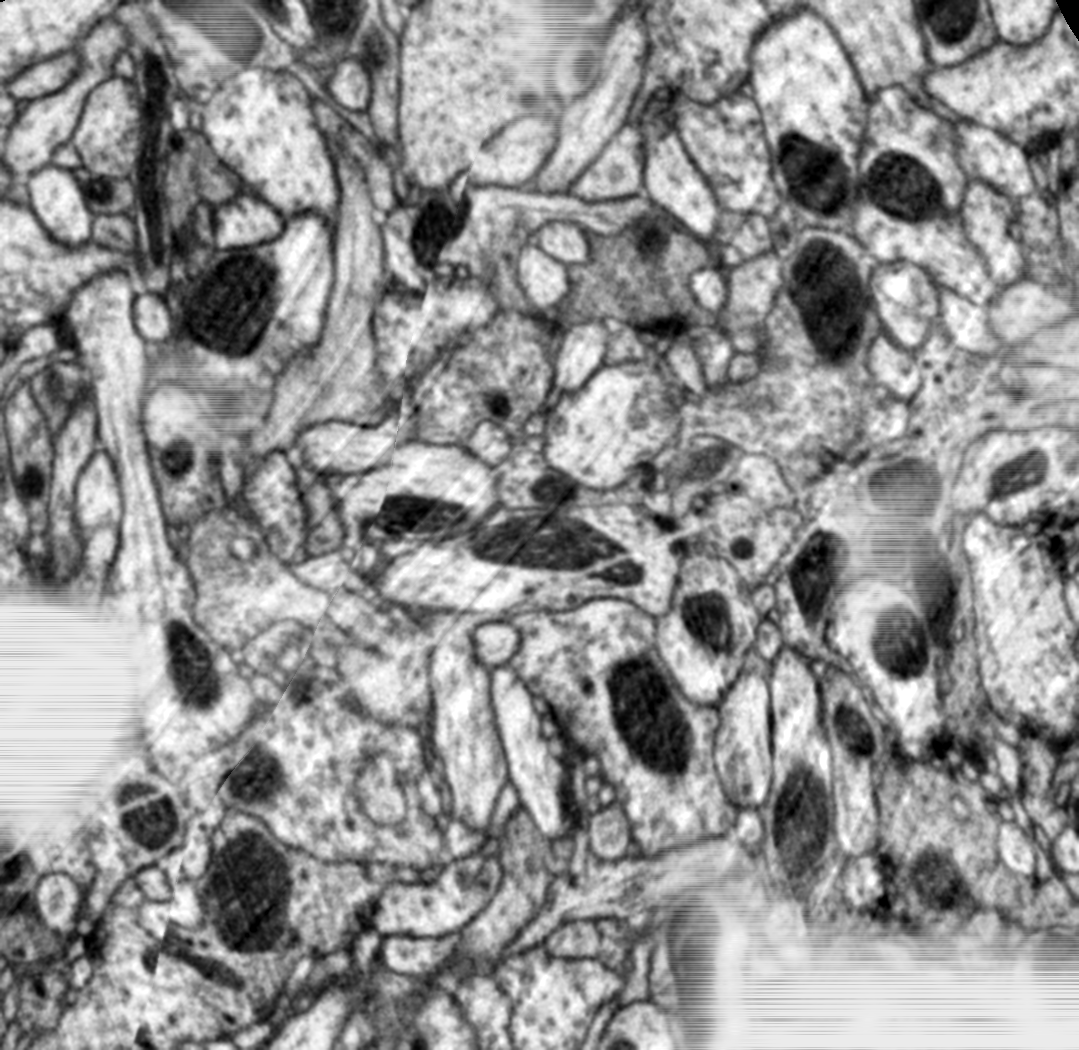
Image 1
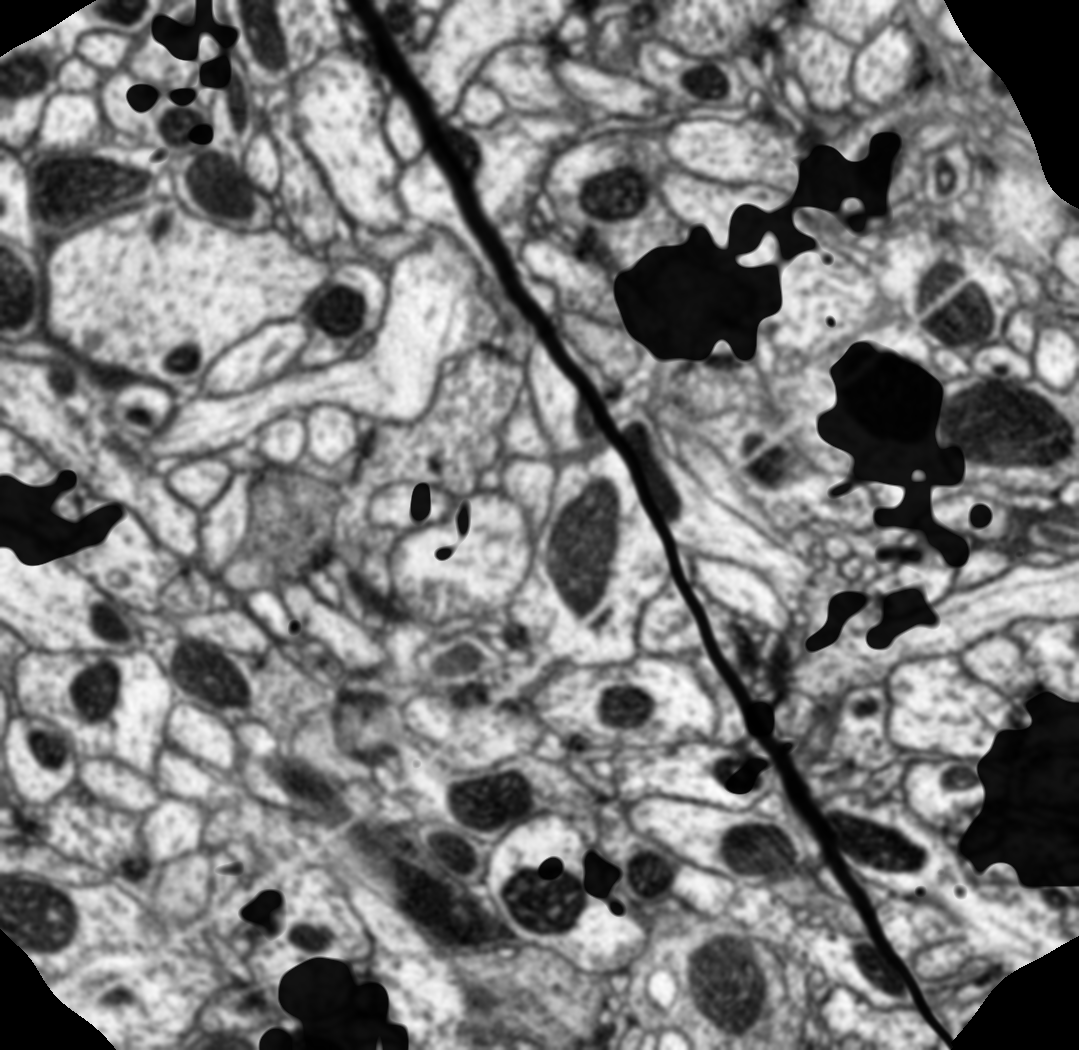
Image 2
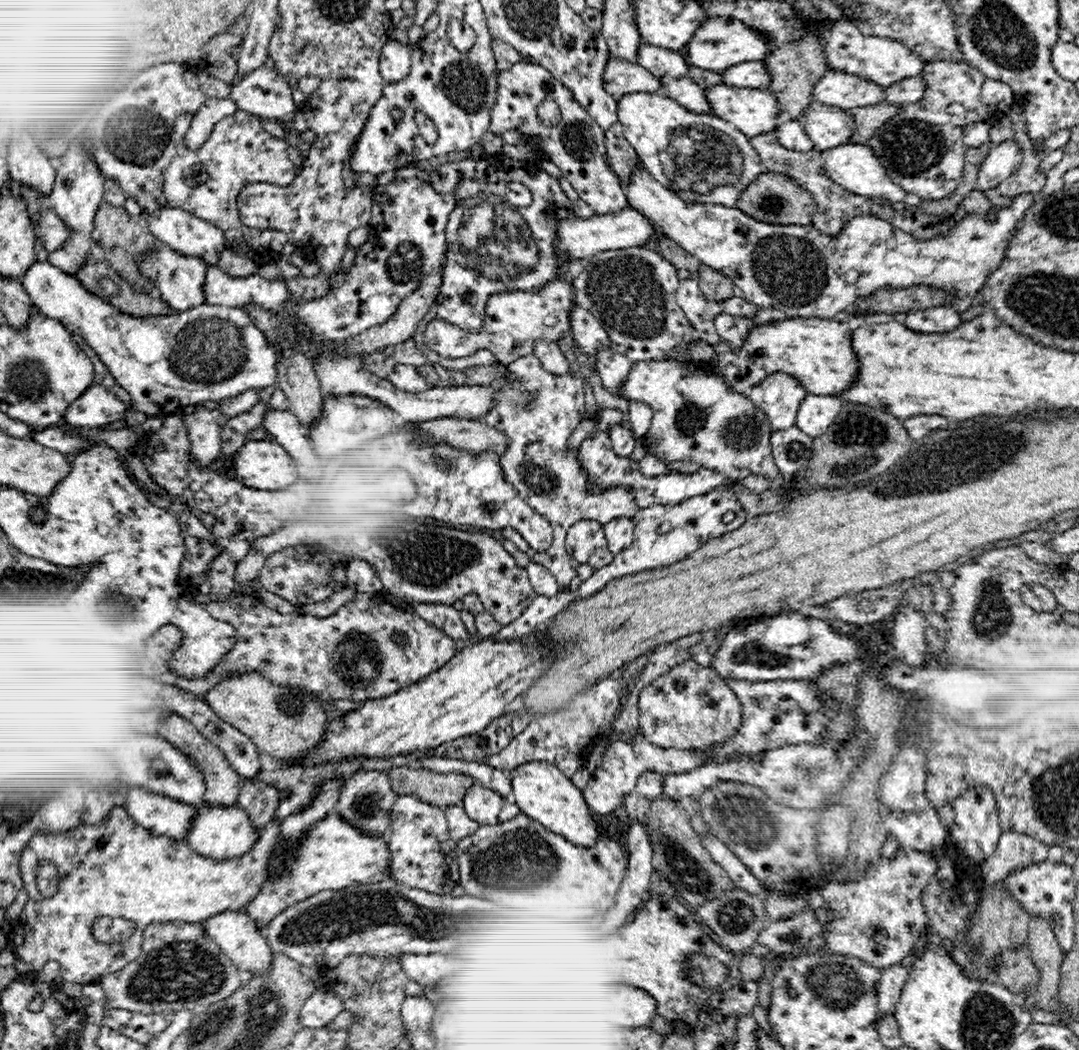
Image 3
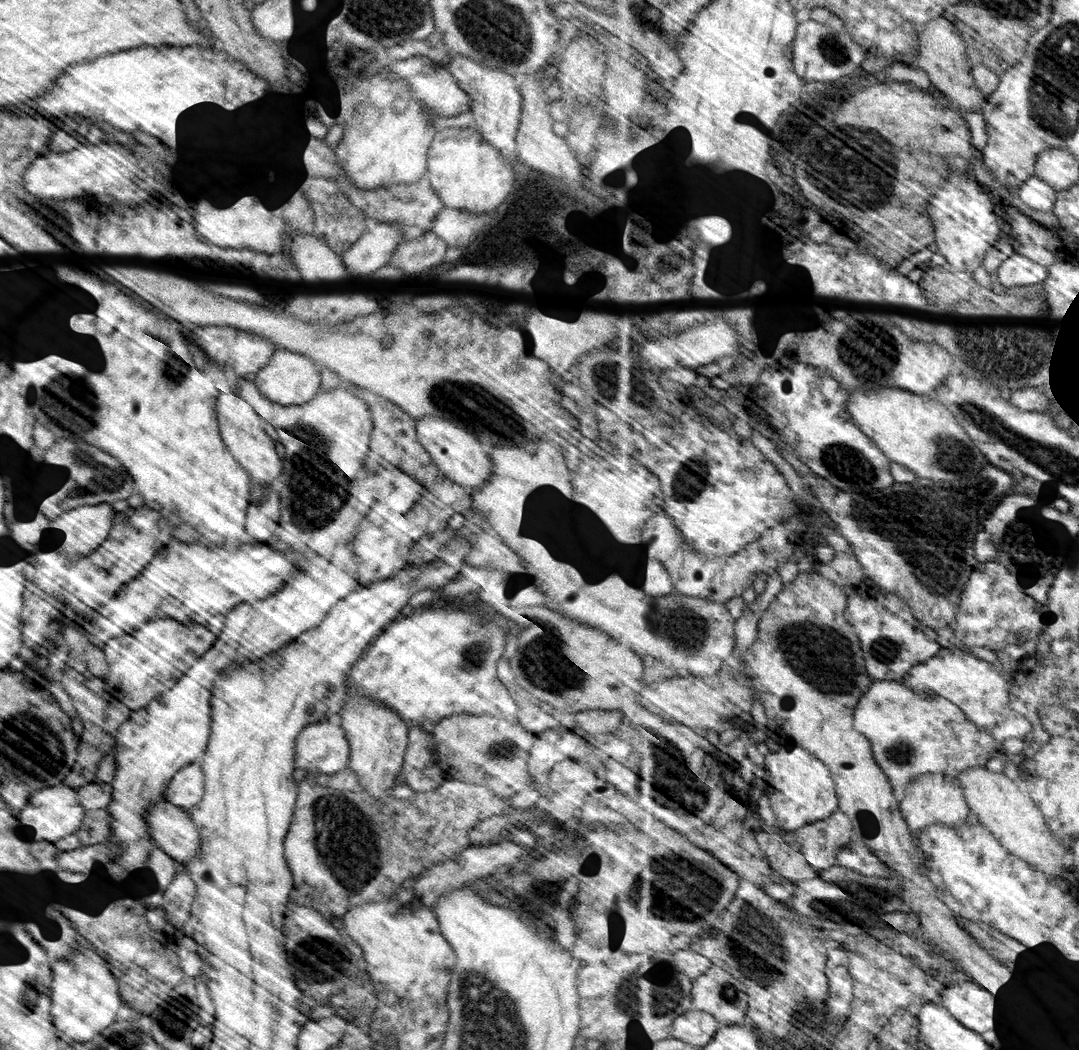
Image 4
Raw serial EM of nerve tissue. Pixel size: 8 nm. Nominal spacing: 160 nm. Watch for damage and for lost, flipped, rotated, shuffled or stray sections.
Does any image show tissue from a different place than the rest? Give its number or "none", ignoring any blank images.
3

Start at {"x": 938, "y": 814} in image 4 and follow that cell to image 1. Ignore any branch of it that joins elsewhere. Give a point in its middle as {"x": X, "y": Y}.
{"x": 486, "y": 1009}

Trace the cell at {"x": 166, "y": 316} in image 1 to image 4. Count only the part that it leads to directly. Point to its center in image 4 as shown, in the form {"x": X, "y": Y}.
{"x": 185, "y": 790}

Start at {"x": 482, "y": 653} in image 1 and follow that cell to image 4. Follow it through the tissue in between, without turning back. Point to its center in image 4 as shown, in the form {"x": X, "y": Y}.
{"x": 652, "y": 577}

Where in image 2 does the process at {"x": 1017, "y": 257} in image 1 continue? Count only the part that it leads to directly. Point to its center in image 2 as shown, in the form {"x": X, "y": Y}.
{"x": 121, "y": 786}

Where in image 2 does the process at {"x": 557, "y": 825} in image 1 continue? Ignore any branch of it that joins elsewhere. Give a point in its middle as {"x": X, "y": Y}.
{"x": 745, "y": 592}

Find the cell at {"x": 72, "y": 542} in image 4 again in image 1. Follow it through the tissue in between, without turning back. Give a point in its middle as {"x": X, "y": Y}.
{"x": 349, "y": 86}

